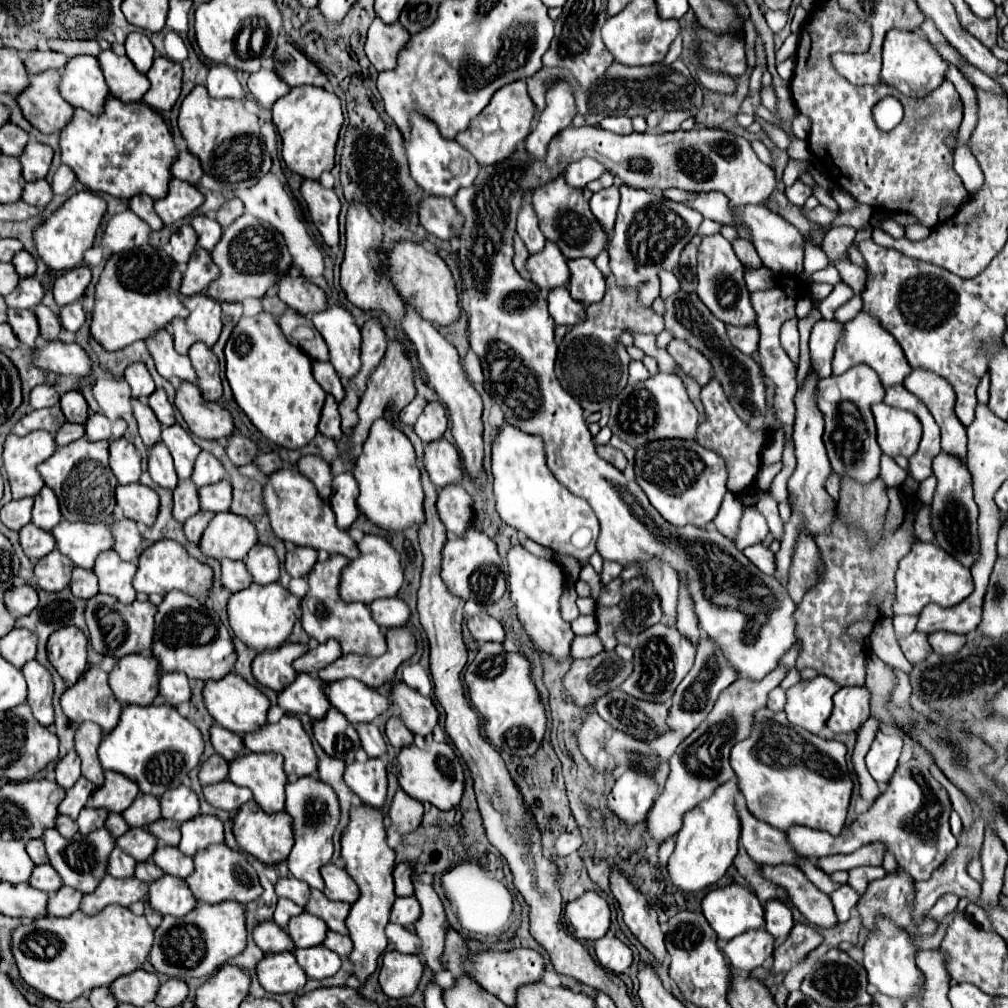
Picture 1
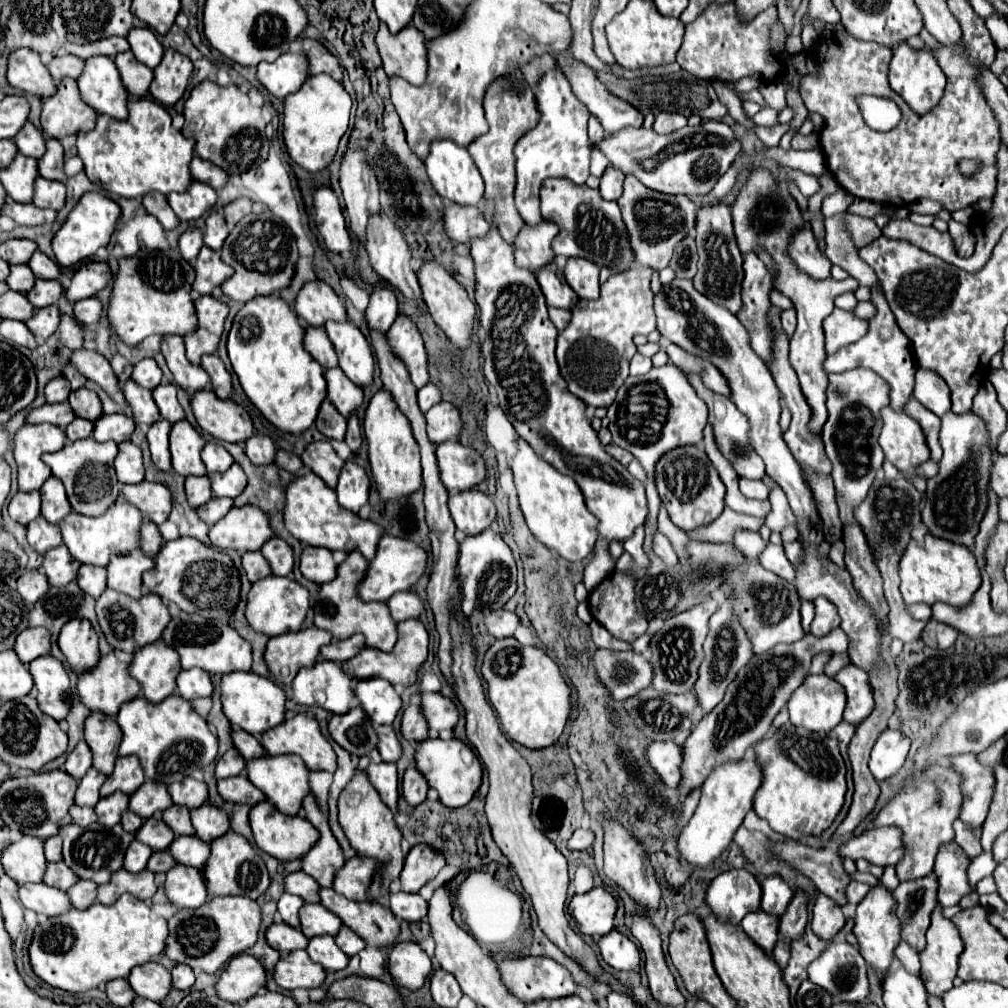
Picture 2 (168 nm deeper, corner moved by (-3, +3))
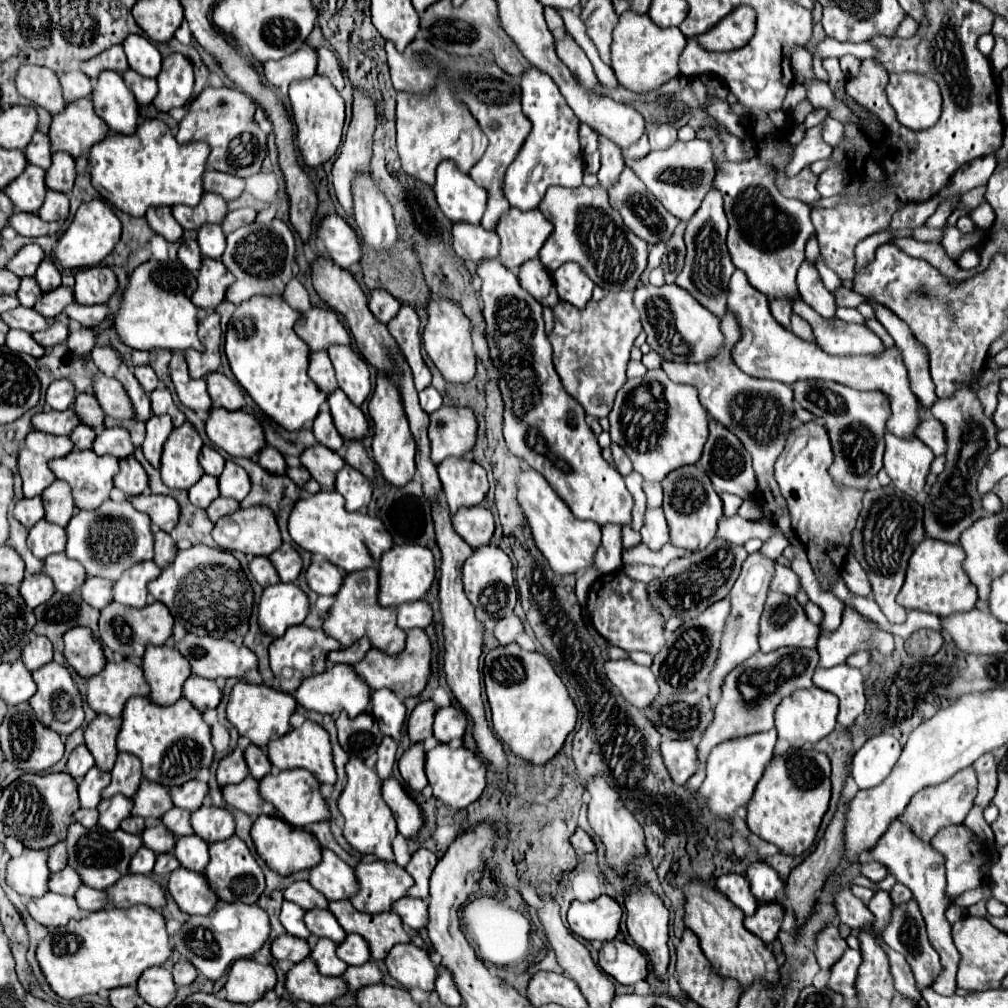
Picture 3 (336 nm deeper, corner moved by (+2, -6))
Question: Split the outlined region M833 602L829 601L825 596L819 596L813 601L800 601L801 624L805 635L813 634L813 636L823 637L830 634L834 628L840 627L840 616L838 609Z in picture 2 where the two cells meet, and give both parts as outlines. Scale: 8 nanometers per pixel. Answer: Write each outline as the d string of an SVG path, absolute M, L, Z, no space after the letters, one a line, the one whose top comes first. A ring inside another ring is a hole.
M819 596L812 601L814 604L814 620L810 625L813 636L823 637L830 634L834 628L840 627L840 616L833 602L825 596Z
M800 601L801 624L805 635L810 634L810 625L812 623L812 620L814 620L814 612L815 609L812 601Z

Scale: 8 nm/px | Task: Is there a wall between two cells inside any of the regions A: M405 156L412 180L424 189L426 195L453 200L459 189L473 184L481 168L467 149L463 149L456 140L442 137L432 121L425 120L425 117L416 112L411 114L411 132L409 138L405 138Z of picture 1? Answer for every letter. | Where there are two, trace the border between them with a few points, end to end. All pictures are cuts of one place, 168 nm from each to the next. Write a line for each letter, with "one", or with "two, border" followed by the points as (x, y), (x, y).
A: one

